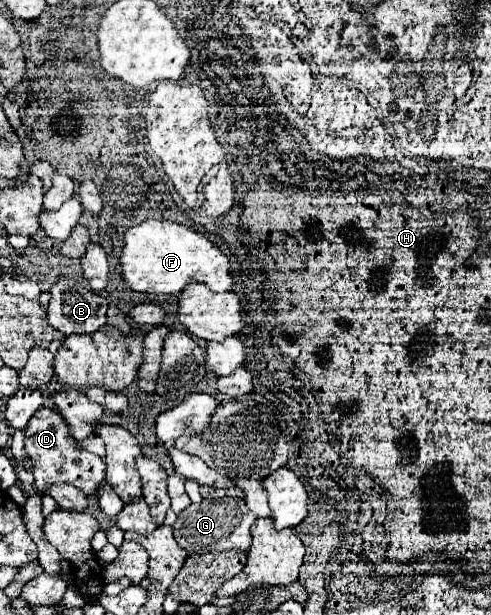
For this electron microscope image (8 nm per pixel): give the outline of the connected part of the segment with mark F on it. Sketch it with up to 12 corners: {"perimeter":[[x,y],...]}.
{"perimeter":[[171,221],[129,227],[119,253],[133,291],[189,283],[231,291],[229,259]]}

